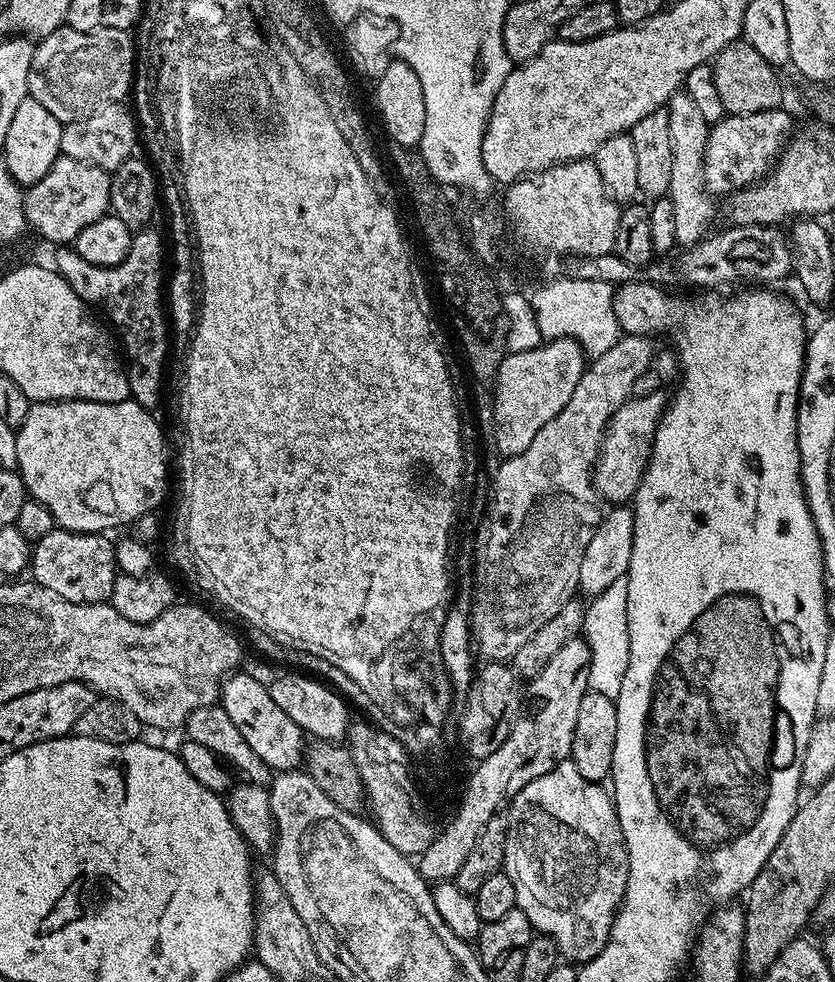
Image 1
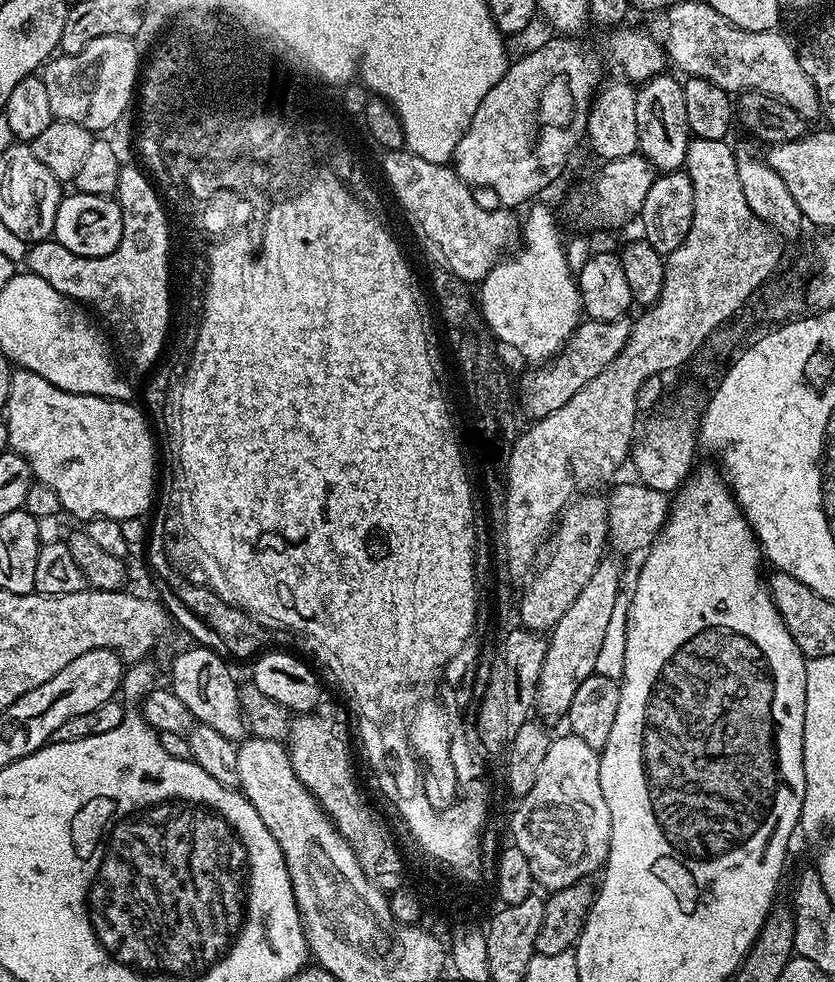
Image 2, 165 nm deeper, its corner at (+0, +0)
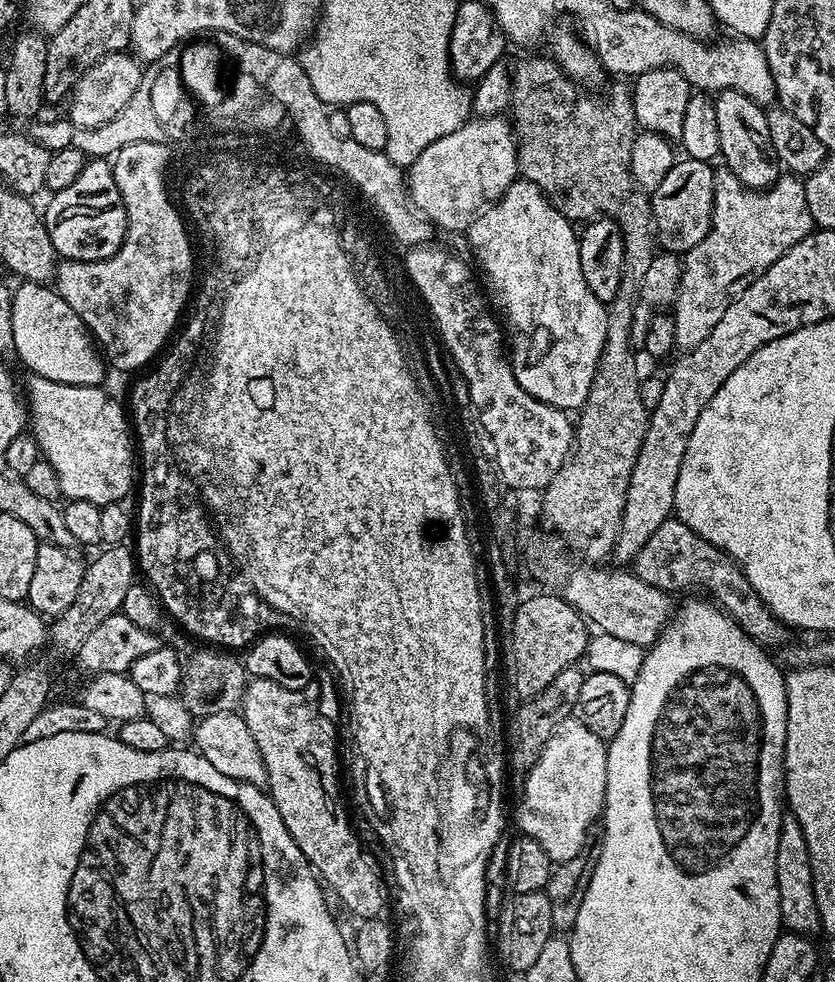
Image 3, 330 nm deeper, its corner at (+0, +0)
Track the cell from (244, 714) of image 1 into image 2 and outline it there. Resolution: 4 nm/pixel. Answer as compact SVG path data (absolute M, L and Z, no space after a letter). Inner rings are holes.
M192 646L180 653L172 662L170 689L197 723L208 725L233 742L246 734L242 710L239 704L239 683L234 680L228 663L211 648Z

